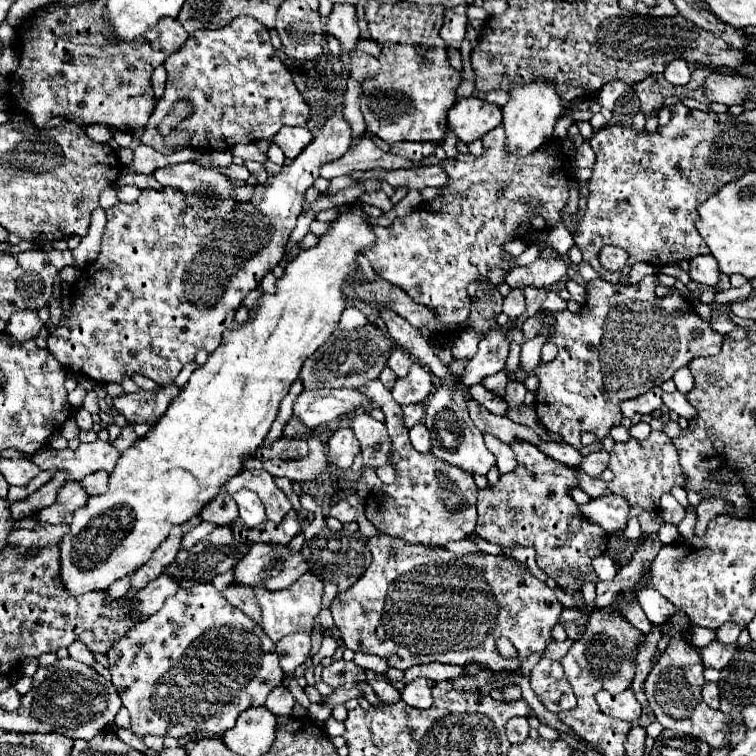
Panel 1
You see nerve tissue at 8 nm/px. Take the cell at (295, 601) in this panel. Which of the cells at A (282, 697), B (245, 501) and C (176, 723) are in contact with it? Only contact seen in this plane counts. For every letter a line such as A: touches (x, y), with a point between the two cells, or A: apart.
A: apart
B: apart
C: touches (267, 634)

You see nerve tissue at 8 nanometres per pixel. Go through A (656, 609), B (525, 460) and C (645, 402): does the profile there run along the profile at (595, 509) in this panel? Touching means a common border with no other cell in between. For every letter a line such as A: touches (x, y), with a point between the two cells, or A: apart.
A: apart
B: touches (590, 522)
C: apart

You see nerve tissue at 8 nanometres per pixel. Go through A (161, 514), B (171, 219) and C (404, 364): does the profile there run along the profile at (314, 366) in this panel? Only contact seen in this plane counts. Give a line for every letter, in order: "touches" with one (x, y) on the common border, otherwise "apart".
A: touches (316, 350)
B: apart
C: touches (389, 356)

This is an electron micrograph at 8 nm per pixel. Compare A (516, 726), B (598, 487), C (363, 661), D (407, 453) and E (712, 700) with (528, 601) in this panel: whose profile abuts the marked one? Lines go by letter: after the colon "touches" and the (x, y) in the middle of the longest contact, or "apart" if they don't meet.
A: apart
B: apart
C: touches (375, 655)
D: touches (412, 543)
E: apart

